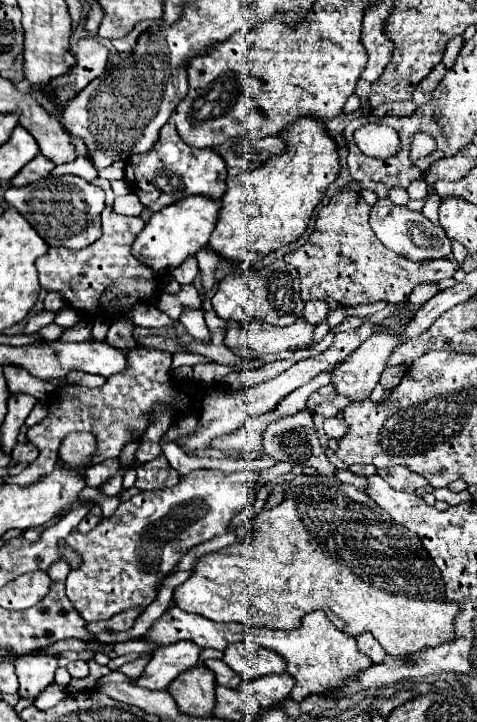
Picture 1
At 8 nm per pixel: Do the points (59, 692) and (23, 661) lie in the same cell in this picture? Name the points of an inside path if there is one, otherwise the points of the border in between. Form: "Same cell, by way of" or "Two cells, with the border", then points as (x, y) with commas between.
Two cells, with the border (36, 699), (50, 684), (52, 684), (52, 682), (55, 681)

